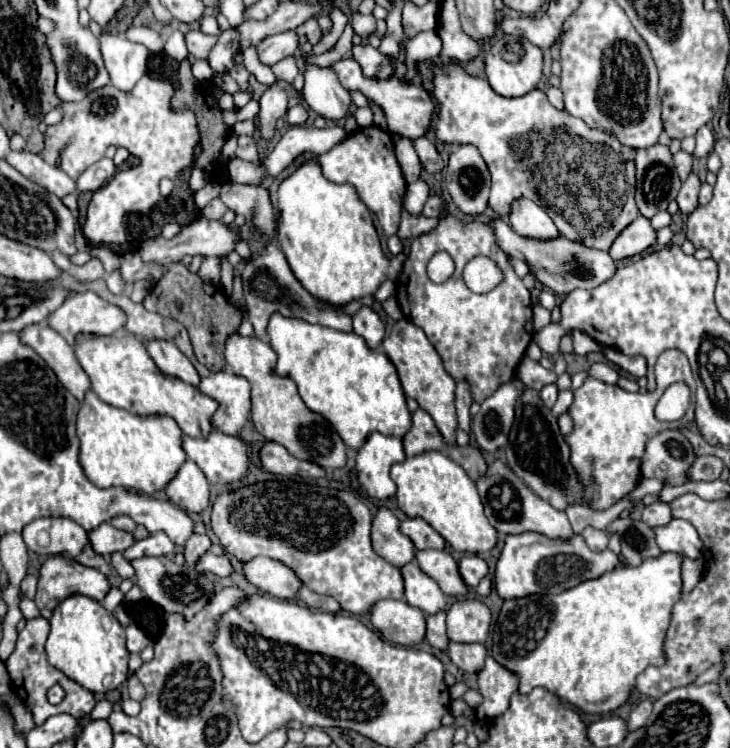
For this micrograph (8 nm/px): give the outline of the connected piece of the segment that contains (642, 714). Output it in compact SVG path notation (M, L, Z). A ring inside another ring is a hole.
M642 700L642 702L630 712L630 718L628 718L628 730L634 732L634 730L642 728L642 726L646 724L650 712L652 712L652 702L650 702L650 700Z

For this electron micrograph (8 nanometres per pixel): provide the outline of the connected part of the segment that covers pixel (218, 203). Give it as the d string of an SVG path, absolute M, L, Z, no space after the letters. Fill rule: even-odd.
M214 198L214 200L202 210L202 216L208 218L208 220L222 220L222 216L224 216L226 210L228 210L228 208L224 206L224 202L222 202L220 198Z

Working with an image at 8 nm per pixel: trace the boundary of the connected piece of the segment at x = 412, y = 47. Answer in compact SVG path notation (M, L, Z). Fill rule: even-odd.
M424 32L424 34L418 34L416 38L408 40L406 44L400 44L400 48L406 54L406 58L404 58L406 74L404 74L404 78L400 78L400 82L412 84L416 74L418 74L418 66L422 62L434 60L442 50L442 42L440 42L436 32Z

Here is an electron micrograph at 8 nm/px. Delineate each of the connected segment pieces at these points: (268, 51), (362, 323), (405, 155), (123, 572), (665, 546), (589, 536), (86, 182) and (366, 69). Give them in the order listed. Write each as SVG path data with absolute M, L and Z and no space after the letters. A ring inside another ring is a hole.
M286 30L274 36L266 36L260 44L258 44L258 56L266 66L272 66L276 62L280 62L286 56L294 56L300 50L300 36L296 34L296 30Z
M360 308L354 316L354 332L362 336L370 350L378 350L384 340L384 324L372 308Z
M400 138L396 142L396 158L398 158L398 164L404 172L404 178L408 184L416 182L420 178L420 172L422 172L422 164L420 164L420 158L414 150L414 144L410 138Z
M114 552L114 554L112 554L112 566L116 568L116 572L118 572L122 578L134 578L134 568L132 568L132 564L130 564L120 552Z
M672 520L664 528L654 528L658 546L664 552L678 552L692 560L702 558L702 542L694 530L694 526L686 520Z
M586 528L582 532L582 538L586 540L588 548L594 550L594 552L602 552L608 546L608 534L602 532L602 530L596 530L596 528Z
M102 158L100 162L92 164L92 166L76 180L78 190L80 190L80 192L94 192L94 190L102 188L106 182L110 182L112 176L114 176L114 172L116 172L114 162L112 162L110 158Z
M354 46L352 50L354 60L362 66L362 74L364 76L378 76L378 78L390 78L392 68L388 64L388 60L372 46Z

